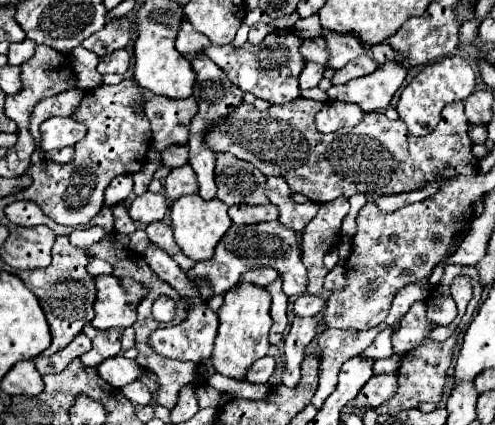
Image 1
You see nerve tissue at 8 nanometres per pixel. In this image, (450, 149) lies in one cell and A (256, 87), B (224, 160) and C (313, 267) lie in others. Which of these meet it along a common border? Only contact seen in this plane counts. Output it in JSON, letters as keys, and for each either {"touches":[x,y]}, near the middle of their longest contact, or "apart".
{"A":{"touches":[286,102]},"B":{"touches":[245,160]},"C":{"touches":[334,199]}}

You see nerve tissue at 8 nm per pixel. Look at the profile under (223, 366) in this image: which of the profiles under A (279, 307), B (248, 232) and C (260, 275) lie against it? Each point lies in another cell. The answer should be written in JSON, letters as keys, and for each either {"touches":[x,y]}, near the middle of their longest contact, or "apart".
{"A":{"touches":[270,316]},"B":{"touches":[230,289]},"C":{"touches":[253,284]}}

